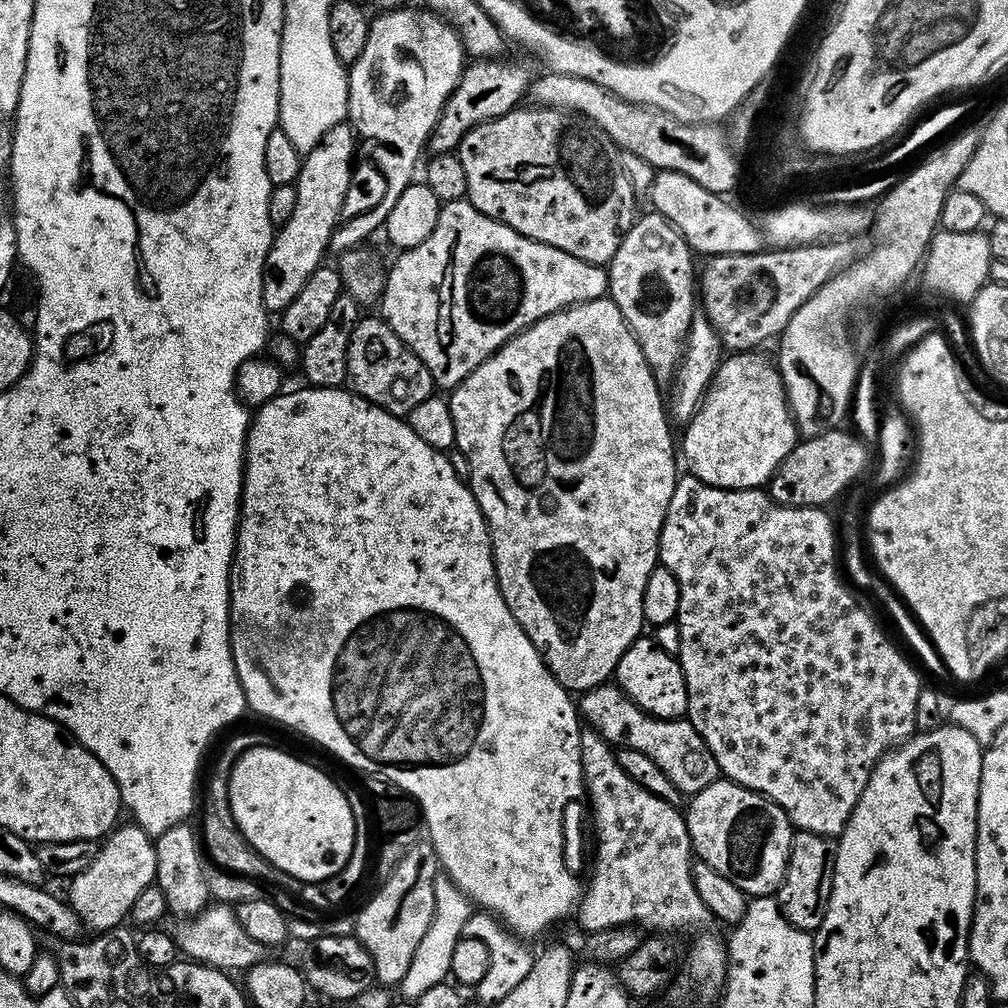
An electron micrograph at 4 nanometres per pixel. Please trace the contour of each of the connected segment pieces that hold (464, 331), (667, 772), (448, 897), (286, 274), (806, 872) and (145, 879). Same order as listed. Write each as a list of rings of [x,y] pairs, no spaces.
[[[466,198],[444,204],[434,234],[430,234],[422,246],[401,251],[397,256],[400,257],[396,265],[391,265],[388,274],[382,316],[394,334],[398,334],[405,346],[430,370],[437,389],[455,390],[495,352],[538,321],[563,312],[573,304],[605,299],[610,292],[607,267],[587,264],[562,250],[534,242],[510,226],[491,220]]]
[[[612,682],[583,693],[578,708],[589,729],[600,732],[602,738],[606,738],[617,750],[629,748],[630,751],[645,756],[678,791],[685,792],[685,797],[696,796],[706,790],[706,786],[721,779],[722,773],[710,746],[706,746],[702,734],[698,734],[698,730],[694,730],[694,726],[686,718],[659,720],[657,716],[643,712]]]
[[[443,872],[435,878],[434,892],[436,908],[434,922],[426,932],[426,937],[422,938],[422,943],[414,954],[414,962],[411,963],[410,970],[400,985],[400,991],[410,999],[410,1002],[419,1000],[426,991],[445,983],[451,977],[454,950],[457,949],[458,942],[463,939],[464,930],[474,911],[474,906],[465,893]]]
[[[347,123],[338,125],[313,152],[304,156],[300,178],[296,181],[298,210],[294,218],[275,237],[268,256],[268,271],[264,273],[264,301],[269,313],[282,314],[302,294],[316,269],[321,267],[323,248],[331,245],[332,236],[340,226],[342,206],[352,185],[354,165],[358,159],[358,137]]]
[[[797,831],[792,838],[792,857],[786,870],[786,878],[780,885],[778,899],[784,917],[798,930],[817,933],[826,918],[826,910],[830,906],[830,894],[834,886],[834,870],[836,869],[835,839],[809,832]]]
[[[139,826],[124,827],[117,827],[107,837],[100,849],[98,862],[71,881],[71,906],[80,915],[85,929],[92,931],[93,928],[96,934],[113,932],[121,927],[131,917],[138,898],[156,884],[158,858],[153,837]]]

